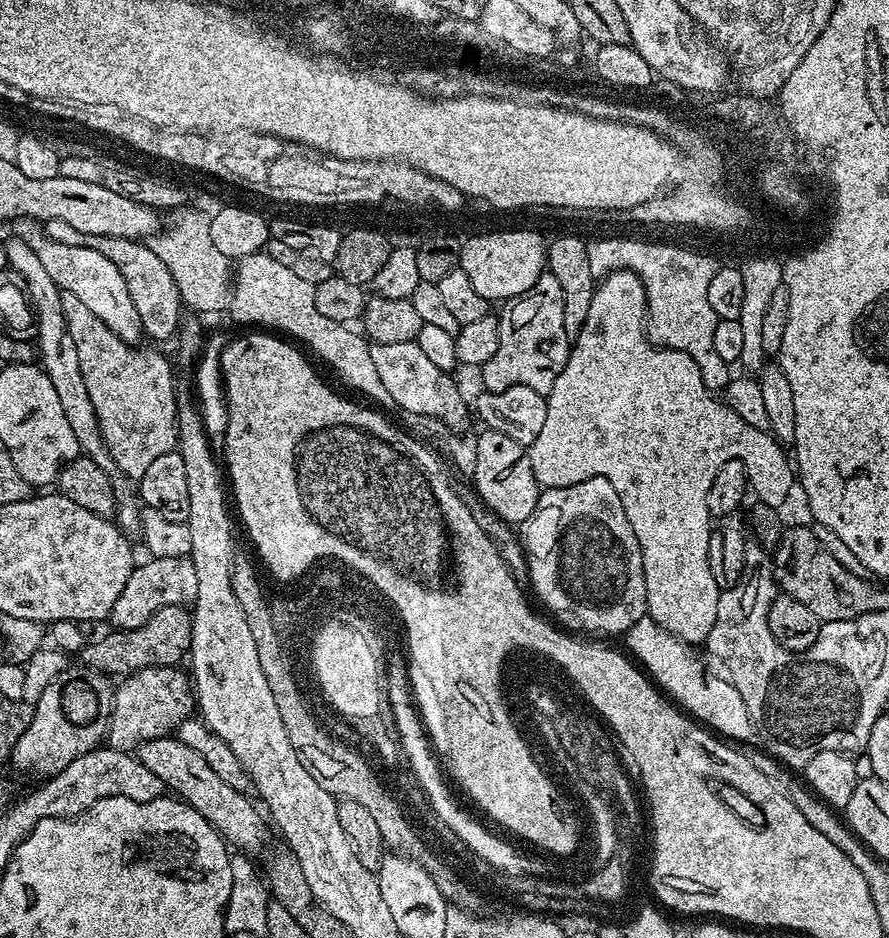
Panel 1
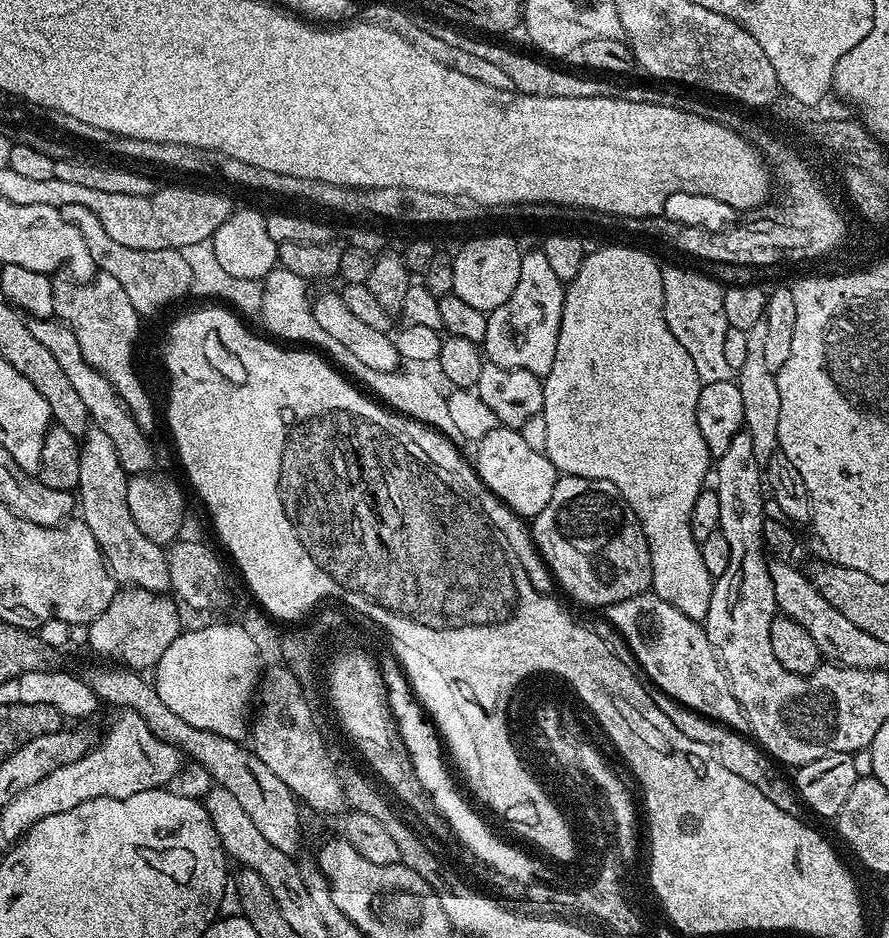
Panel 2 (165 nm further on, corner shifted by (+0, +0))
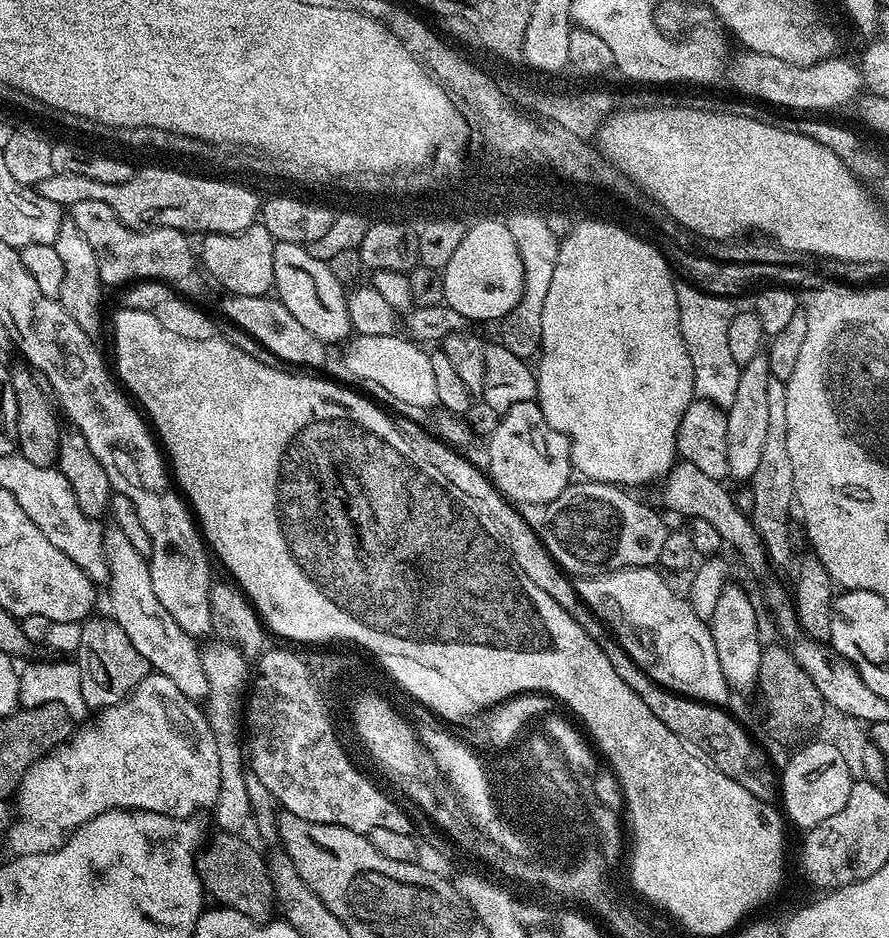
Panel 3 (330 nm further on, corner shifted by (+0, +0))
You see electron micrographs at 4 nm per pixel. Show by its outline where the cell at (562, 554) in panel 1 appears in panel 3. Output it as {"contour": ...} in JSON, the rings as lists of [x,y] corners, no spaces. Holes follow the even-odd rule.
{"contour":[[[585,479],[584,484],[576,484],[577,482],[569,483],[566,491],[562,494],[558,494],[558,498],[554,498],[546,506],[546,512],[548,512],[548,517],[544,520],[544,528],[542,527],[542,539],[544,545],[548,548],[548,553],[558,561],[561,568],[565,572],[571,574],[576,578],[583,578],[585,576],[602,576],[606,572],[616,572],[619,568],[646,568],[655,565],[659,561],[660,555],[662,554],[662,546],[666,546],[666,538],[670,535],[670,528],[664,525],[664,520],[659,516],[661,513],[657,511],[655,507],[651,508],[648,504],[643,504],[640,500],[635,500],[631,496],[631,491],[625,490],[623,487],[617,486],[615,484],[597,484],[594,480]]]}

